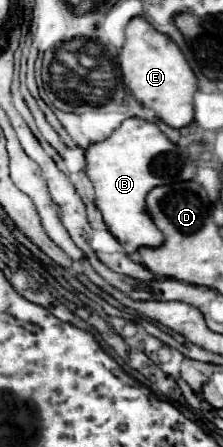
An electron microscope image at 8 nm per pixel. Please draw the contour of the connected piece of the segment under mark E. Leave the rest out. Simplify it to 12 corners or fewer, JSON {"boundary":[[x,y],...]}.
{"boundary":[[133,17],[119,53],[131,93],[169,127],[193,121],[181,49]]}

